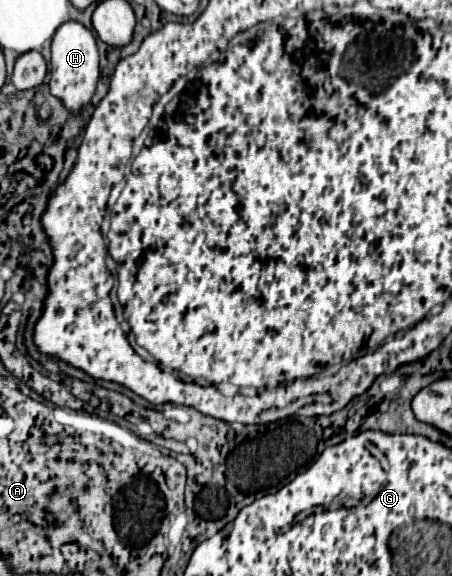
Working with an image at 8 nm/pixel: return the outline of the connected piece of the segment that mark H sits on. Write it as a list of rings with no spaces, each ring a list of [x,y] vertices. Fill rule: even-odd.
[[[65,22],[55,32],[51,44],[49,92],[55,98],[59,98],[71,114],[77,114],[83,106],[89,104],[91,96],[95,94],[97,80],[99,80],[99,54],[97,54],[97,42],[93,32],[79,22]]]

